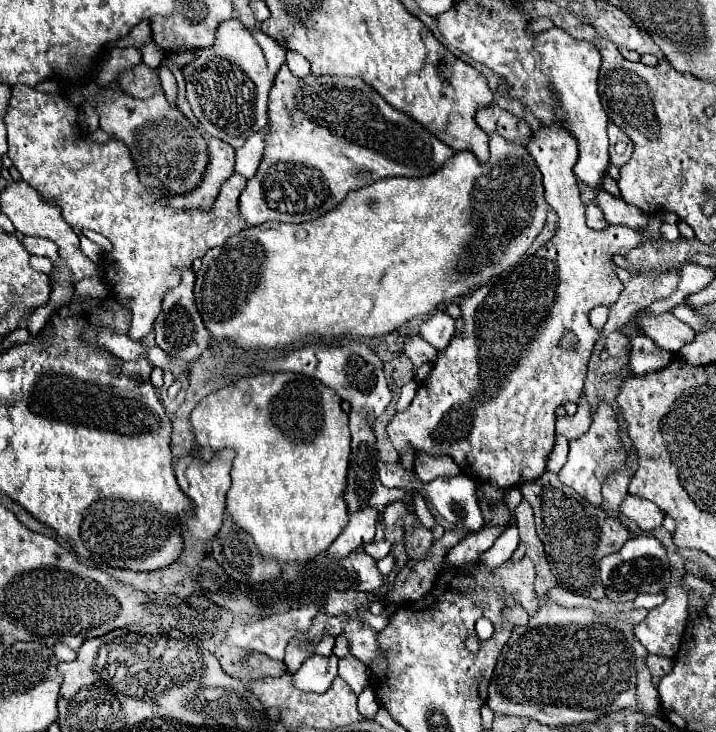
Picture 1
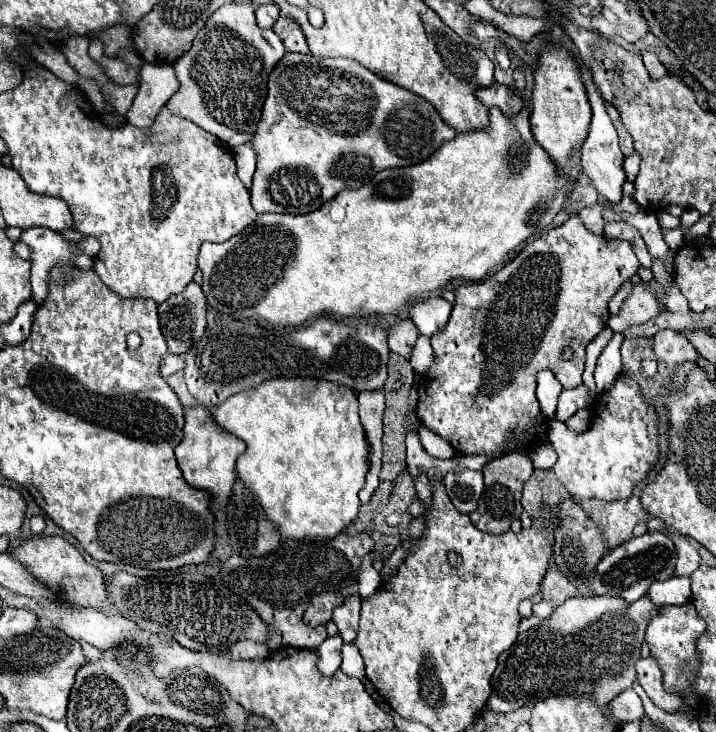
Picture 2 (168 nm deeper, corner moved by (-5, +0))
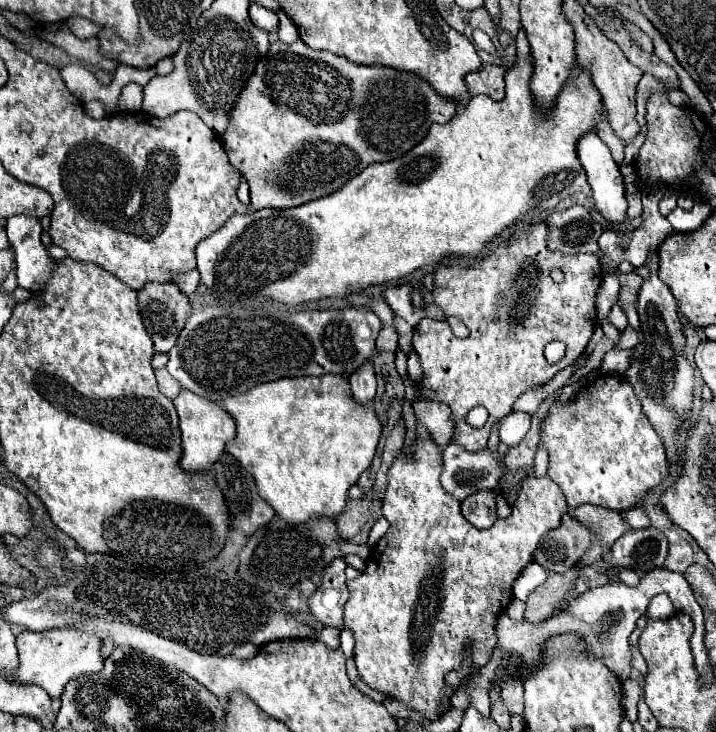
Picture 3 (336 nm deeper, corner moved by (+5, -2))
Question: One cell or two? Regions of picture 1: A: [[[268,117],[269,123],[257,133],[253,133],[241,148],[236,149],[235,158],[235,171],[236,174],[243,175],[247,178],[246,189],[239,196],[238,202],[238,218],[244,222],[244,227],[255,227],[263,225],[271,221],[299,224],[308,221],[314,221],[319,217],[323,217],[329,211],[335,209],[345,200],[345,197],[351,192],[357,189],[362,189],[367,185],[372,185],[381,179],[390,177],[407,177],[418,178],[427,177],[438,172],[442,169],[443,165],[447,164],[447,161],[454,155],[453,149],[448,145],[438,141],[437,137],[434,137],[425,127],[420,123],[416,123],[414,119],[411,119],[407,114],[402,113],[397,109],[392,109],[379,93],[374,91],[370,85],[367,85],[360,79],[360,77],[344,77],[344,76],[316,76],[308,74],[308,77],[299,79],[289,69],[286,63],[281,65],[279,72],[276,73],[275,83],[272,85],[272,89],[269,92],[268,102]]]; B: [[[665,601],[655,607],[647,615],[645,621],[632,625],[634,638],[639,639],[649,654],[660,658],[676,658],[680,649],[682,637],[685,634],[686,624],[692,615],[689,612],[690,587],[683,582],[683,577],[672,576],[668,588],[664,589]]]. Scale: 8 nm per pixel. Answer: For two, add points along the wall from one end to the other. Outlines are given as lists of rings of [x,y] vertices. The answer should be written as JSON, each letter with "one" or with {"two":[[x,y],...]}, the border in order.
{"A":{"two":[[268,123],[270,132],[266,136],[262,158],[256,171],[248,180]]},"B":"one"}

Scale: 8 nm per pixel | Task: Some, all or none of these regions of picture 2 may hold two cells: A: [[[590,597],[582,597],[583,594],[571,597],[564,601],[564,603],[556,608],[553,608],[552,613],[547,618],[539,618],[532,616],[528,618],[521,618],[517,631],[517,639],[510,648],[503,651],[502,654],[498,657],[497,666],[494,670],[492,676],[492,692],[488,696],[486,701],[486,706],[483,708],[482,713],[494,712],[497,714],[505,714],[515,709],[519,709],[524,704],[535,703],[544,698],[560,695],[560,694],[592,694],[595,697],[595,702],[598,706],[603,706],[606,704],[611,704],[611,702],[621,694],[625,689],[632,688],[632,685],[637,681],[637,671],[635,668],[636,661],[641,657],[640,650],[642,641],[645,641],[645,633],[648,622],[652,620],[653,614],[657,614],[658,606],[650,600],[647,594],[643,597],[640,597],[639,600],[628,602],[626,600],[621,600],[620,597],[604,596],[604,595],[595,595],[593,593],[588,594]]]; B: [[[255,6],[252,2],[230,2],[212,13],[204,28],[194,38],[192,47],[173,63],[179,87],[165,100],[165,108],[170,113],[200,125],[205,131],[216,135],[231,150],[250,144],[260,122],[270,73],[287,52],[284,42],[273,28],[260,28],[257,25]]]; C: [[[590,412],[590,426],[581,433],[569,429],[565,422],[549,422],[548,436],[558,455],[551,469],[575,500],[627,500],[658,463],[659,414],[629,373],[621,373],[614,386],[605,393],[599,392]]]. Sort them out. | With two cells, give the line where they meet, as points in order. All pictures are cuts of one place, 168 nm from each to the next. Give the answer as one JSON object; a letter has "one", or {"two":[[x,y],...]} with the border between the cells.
{"A":"one","B":"one","C":"one"}

